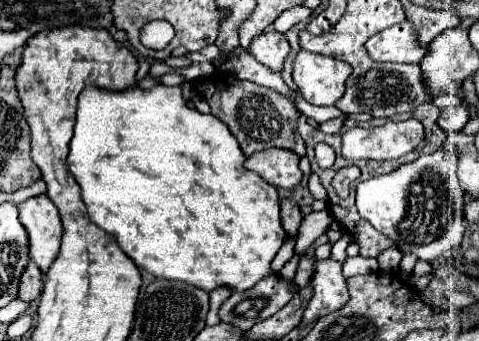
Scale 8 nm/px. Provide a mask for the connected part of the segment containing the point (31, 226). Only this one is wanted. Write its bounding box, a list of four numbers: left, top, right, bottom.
[18,194,62,274]

